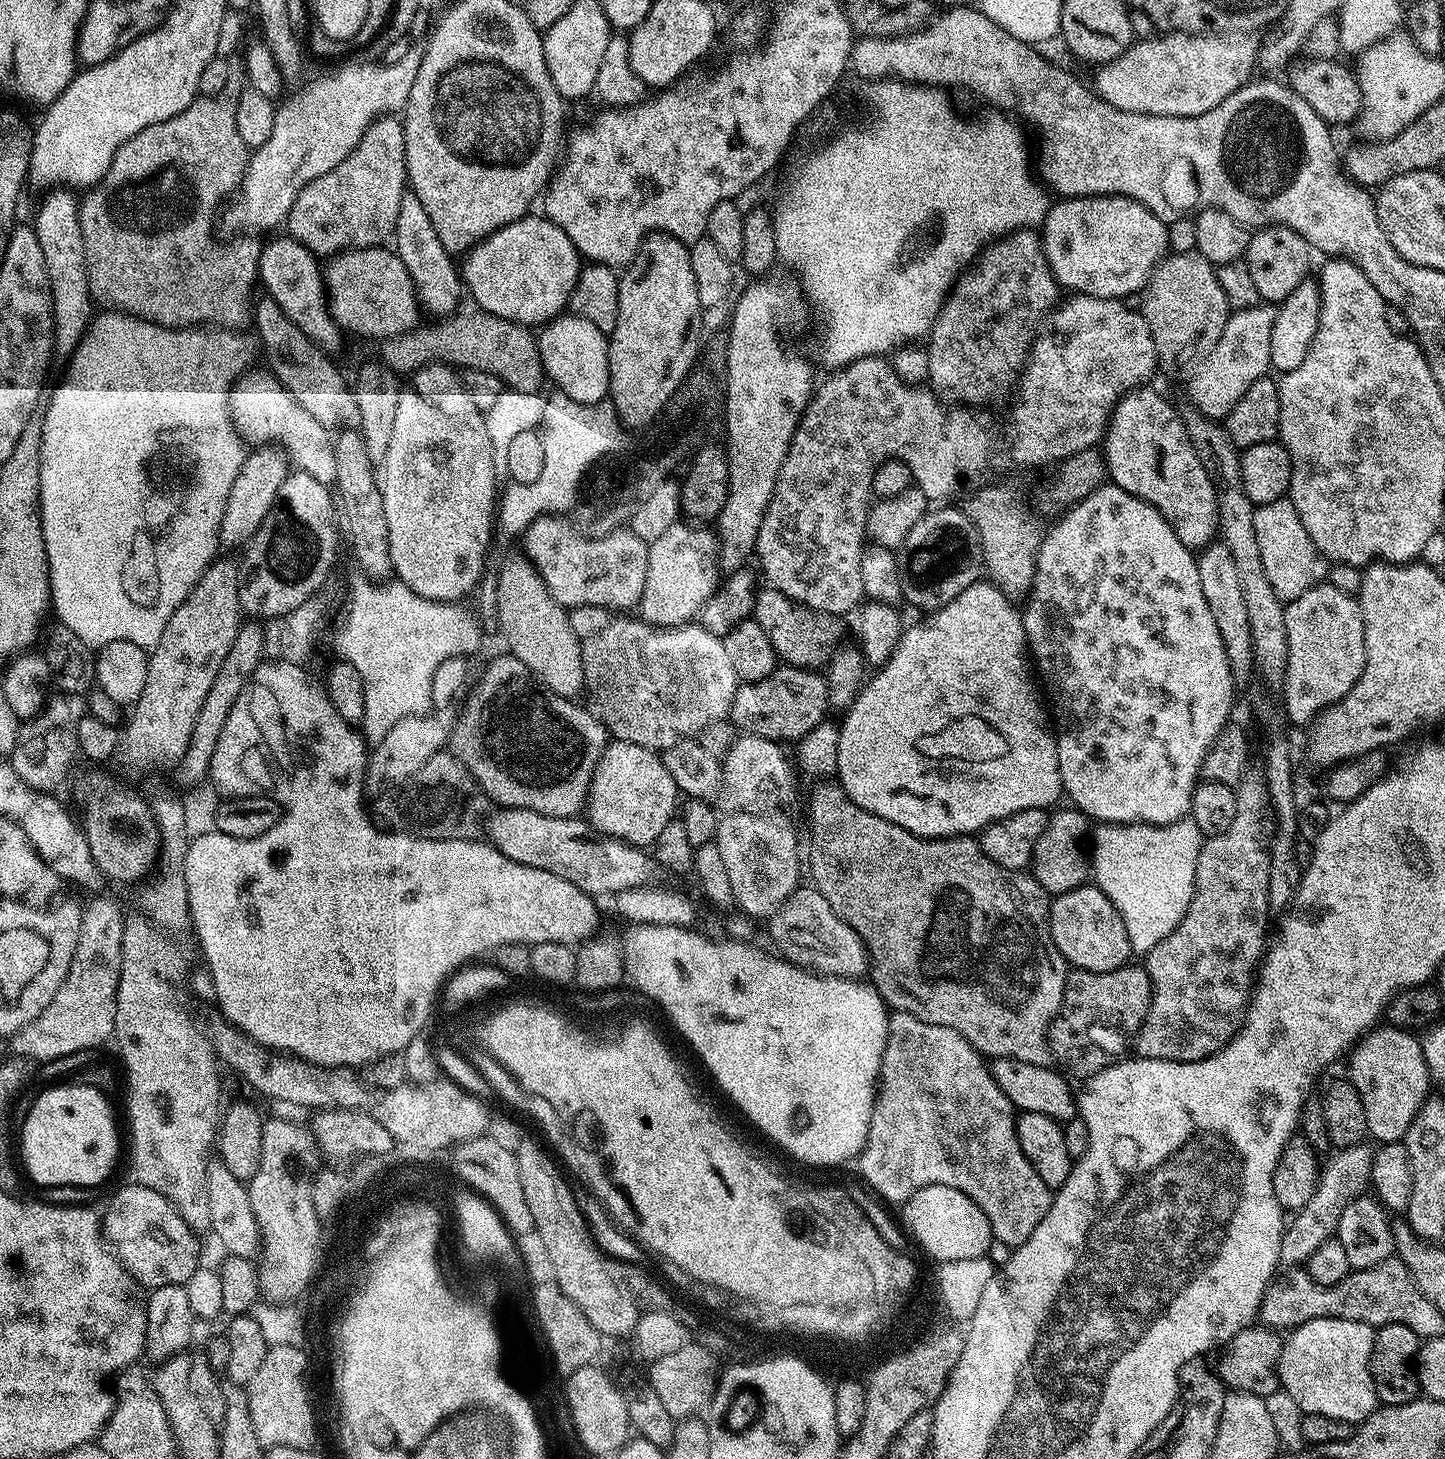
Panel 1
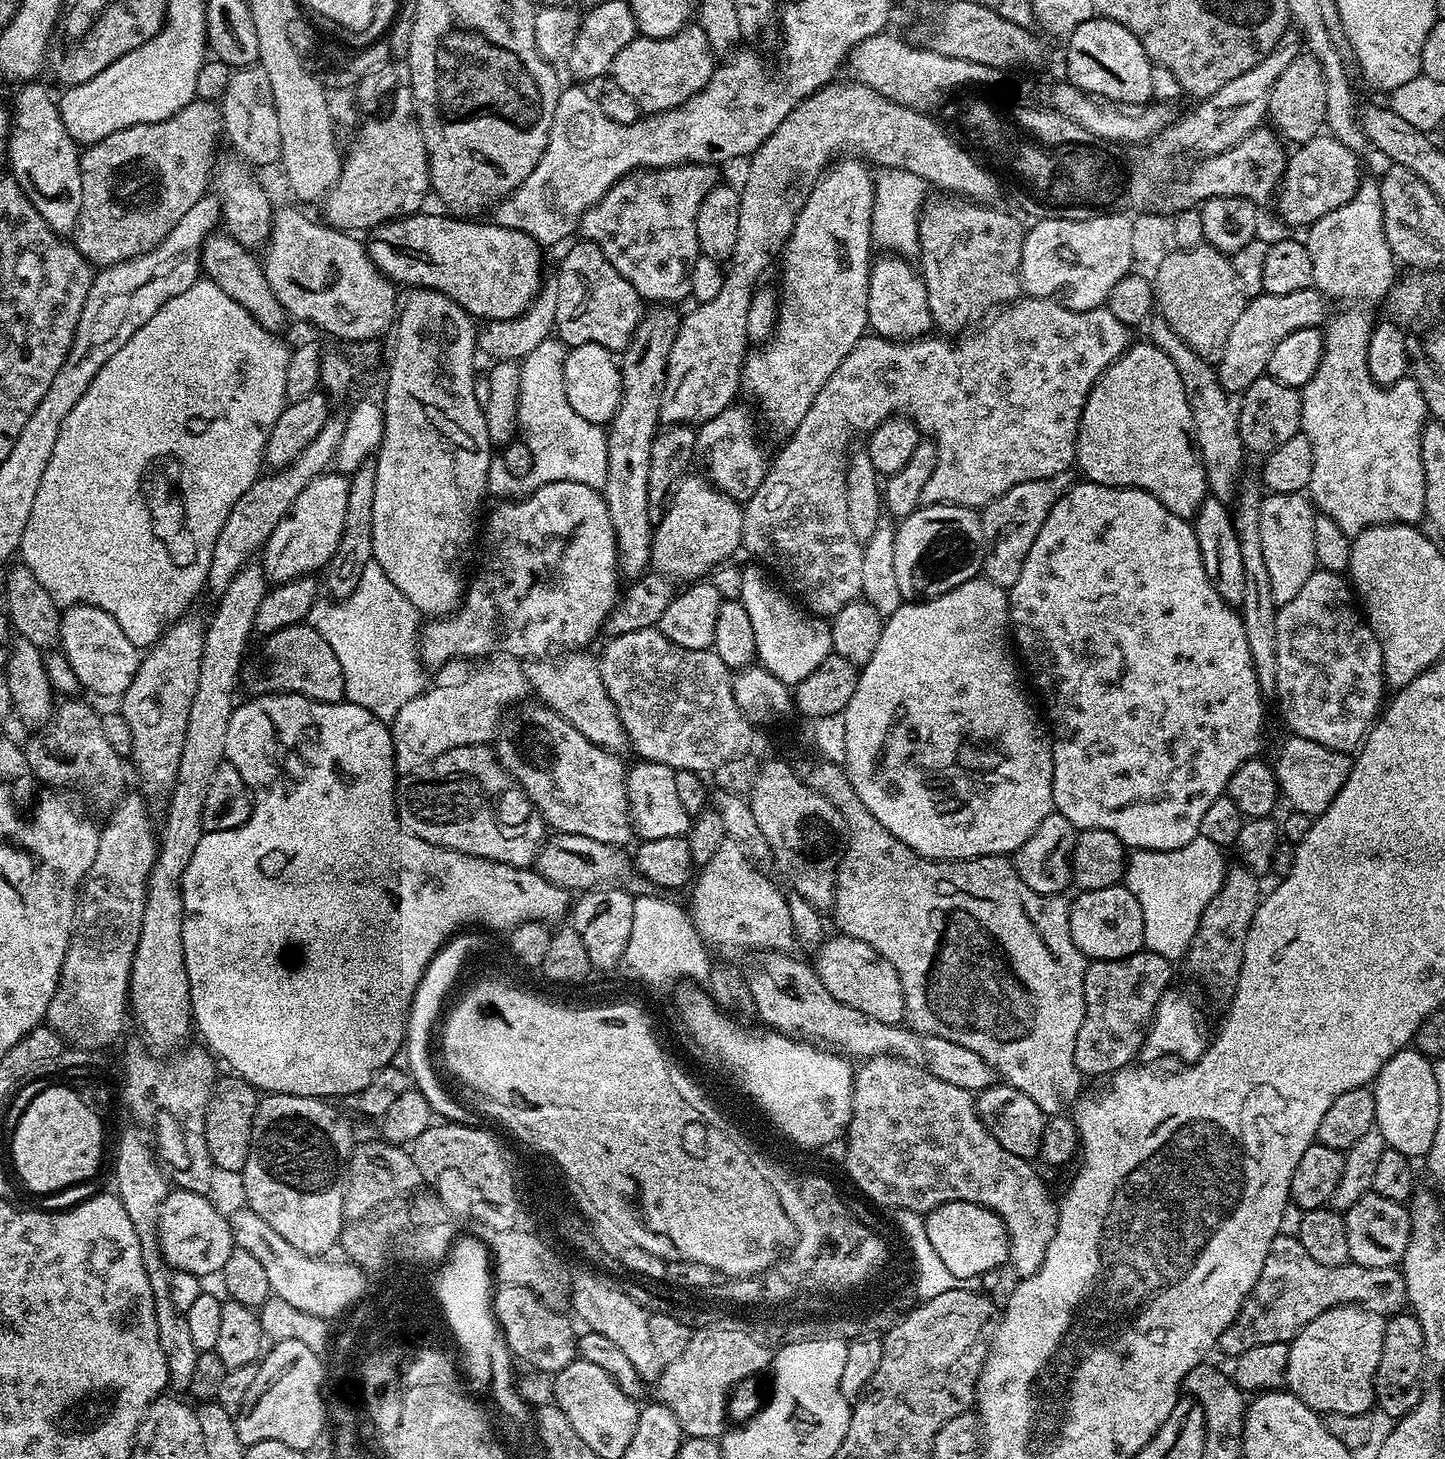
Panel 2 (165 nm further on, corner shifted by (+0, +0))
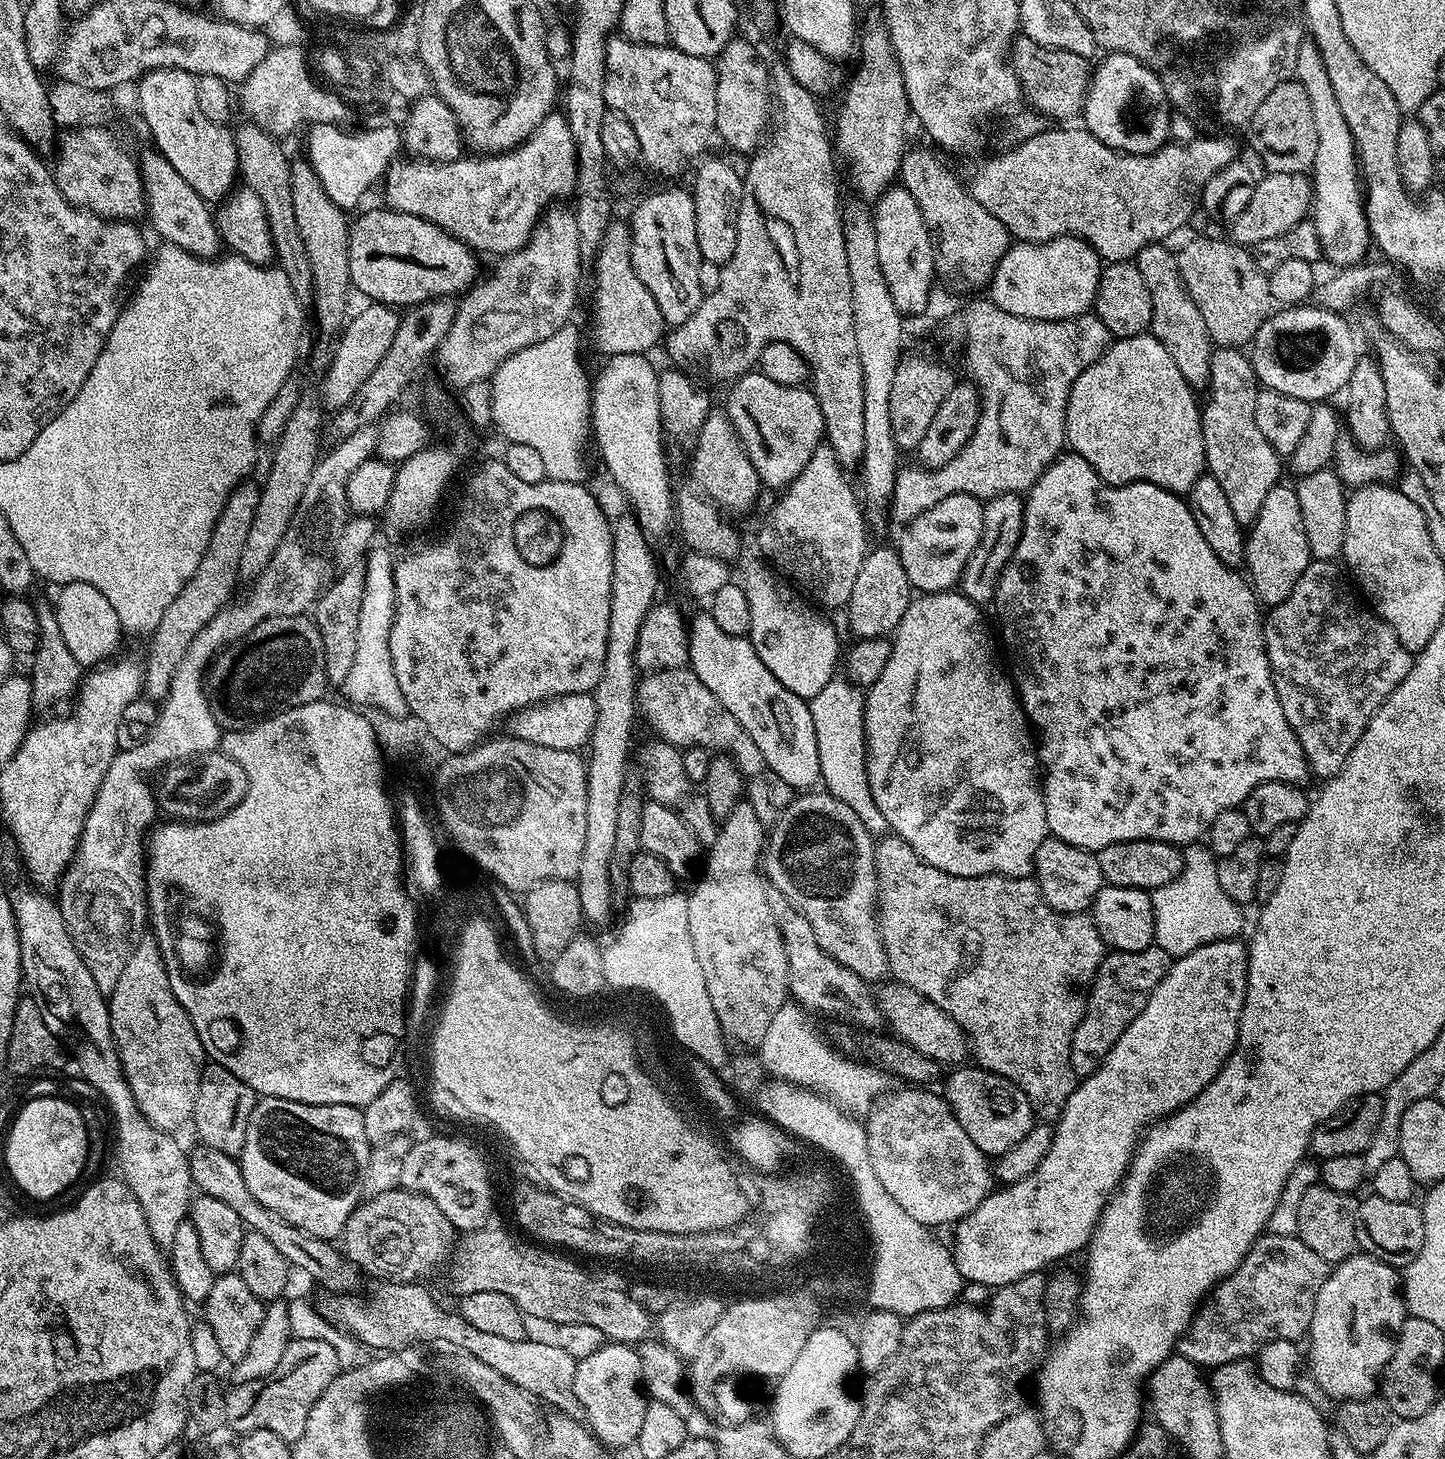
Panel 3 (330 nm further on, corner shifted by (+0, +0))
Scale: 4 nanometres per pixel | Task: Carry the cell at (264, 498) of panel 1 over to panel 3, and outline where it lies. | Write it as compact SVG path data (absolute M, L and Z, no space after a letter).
M375 302L367 306L369 308L362 309L356 317L353 315L345 323L335 341L337 344L334 344L332 358L323 371L324 381L320 384L320 392L318 391L325 409L339 410L352 401L354 394L362 390L366 378L370 378L371 372L378 370L378 362L382 362L382 357L386 350L390 350L394 336L398 334L401 313L395 307Z

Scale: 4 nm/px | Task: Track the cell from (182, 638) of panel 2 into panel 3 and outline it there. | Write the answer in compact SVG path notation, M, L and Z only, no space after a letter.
M245 482L230 494L222 514L218 514L218 522L214 522L214 534L210 534L210 542L206 546L206 554L202 554L202 562L198 562L198 570L190 577L190 582L182 586L178 598L170 602L166 614L162 614L162 622L150 634L152 640L148 644L148 657L143 657L145 697L153 701L163 701L170 690L170 682L178 670L178 662L182 662L182 654L186 654L186 646L218 614L218 610L233 599L236 584L241 583L240 567L242 566L242 549L246 546L246 533L250 531L250 522L254 522L254 510L258 510L258 498L261 485Z

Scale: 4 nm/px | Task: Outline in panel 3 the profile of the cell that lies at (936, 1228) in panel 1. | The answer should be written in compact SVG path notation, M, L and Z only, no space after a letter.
M1240 938L1215 940L1206 946L1198 946L1198 950L1194 950L1190 954L1173 959L1170 970L1164 975L1159 986L1150 994L1142 1014L1138 1014L1138 1018L1134 1018L1134 1022L1130 1022L1130 1026L1126 1026L1122 1038L1118 1038L1118 1042L1114 1042L1110 1054L1106 1054L1106 1058L1098 1066L1098 1070L1094 1070L1094 1074L1083 1077L1077 1083L1076 1089L1072 1091L1070 1098L1061 1108L1060 1119L1054 1124L1056 1129L1054 1142L1050 1146L1049 1152L1046 1153L1046 1158L1042 1158L1042 1162L1038 1162L1038 1170L1034 1170L1034 1174L1022 1178L1022 1182L997 1187L982 1203L974 1206L974 1210L970 1210L970 1214L966 1214L955 1225L956 1237L952 1242L950 1241L951 1263L956 1265L964 1282L969 1285L970 1283L981 1284L982 1287L988 1288L987 1290L995 1290L1010 1282L1018 1282L1018 1278L1037 1275L1041 1271L1039 1268L1044 1268L1047 1264L1062 1259L1063 1256L1074 1255L1079 1248L1080 1251L1087 1249L1088 1240L1092 1237L1092 1231L1100 1221L1105 1204L1112 1199L1113 1192L1119 1188L1120 1181L1123 1180L1124 1173L1128 1170L1128 1163L1132 1160L1132 1154L1136 1150L1142 1133L1156 1121L1172 1115L1184 1104L1189 1104L1195 1096L1202 1094L1202 1090L1206 1090L1206 1086L1210 1086L1210 1082L1214 1082L1214 1078L1230 1058L1238 1038L1238 1022L1242 1018L1247 977L1248 949L1245 941Z

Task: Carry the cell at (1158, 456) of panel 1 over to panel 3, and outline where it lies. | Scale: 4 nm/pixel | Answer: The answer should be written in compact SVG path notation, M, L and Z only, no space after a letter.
M1151 334L1117 339L1115 342L1109 343L1108 351L1104 355L1099 356L1091 366L1078 374L1078 378L1070 390L1070 398L1066 406L1066 430L1064 431L1067 447L1071 451L1077 452L1082 458L1086 458L1086 462L1090 462L1093 470L1108 484L1135 484L1136 481L1141 480L1147 484L1164 488L1167 492L1186 494L1196 485L1198 478L1205 475L1206 472L1204 435L1200 425L1202 408L1198 400L1196 404L1196 396L1197 393L1188 385L1186 378L1182 378L1182 370L1178 370L1174 358L1170 358L1170 354L1166 354L1166 346L1162 346L1162 342L1158 342Z

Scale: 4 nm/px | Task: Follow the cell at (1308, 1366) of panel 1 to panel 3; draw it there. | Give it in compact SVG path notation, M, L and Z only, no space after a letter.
M1357 1254L1346 1258L1341 1264L1335 1265L1329 1271L1326 1282L1318 1290L1316 1302L1312 1306L1312 1321L1308 1327L1308 1335L1306 1337L1306 1368L1312 1371L1312 1380L1325 1392L1328 1396L1333 1396L1333 1401L1343 1402L1346 1400L1365 1400L1367 1396L1373 1395L1377 1391L1378 1381L1383 1373L1385 1366L1388 1365L1388 1359L1392 1353L1397 1330L1402 1326L1402 1322L1406 1319L1406 1309L1404 1307L1404 1297L1402 1295L1402 1276L1397 1269L1390 1267L1386 1262L1378 1262L1378 1258L1373 1256L1365 1256Z

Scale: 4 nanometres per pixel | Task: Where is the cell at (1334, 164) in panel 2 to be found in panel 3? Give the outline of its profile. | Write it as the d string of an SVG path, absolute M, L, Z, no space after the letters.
M1268 172L1257 179L1254 198L1250 198L1246 210L1231 221L1230 239L1233 244L1255 246L1258 242L1266 242L1266 238L1278 238L1286 234L1286 230L1302 223L1309 215L1311 206L1312 181L1305 173Z

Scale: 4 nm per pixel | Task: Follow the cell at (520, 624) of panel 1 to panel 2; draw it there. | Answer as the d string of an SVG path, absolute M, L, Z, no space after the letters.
M568 650L563 654L552 654L547 658L532 658L523 665L525 676L528 679L531 691L536 692L535 699L550 710L554 710L578 734L586 734L594 746L602 746L608 752L624 754L628 752L630 743L627 732L619 720L618 710L602 682L600 661L595 655L591 656L588 650Z

